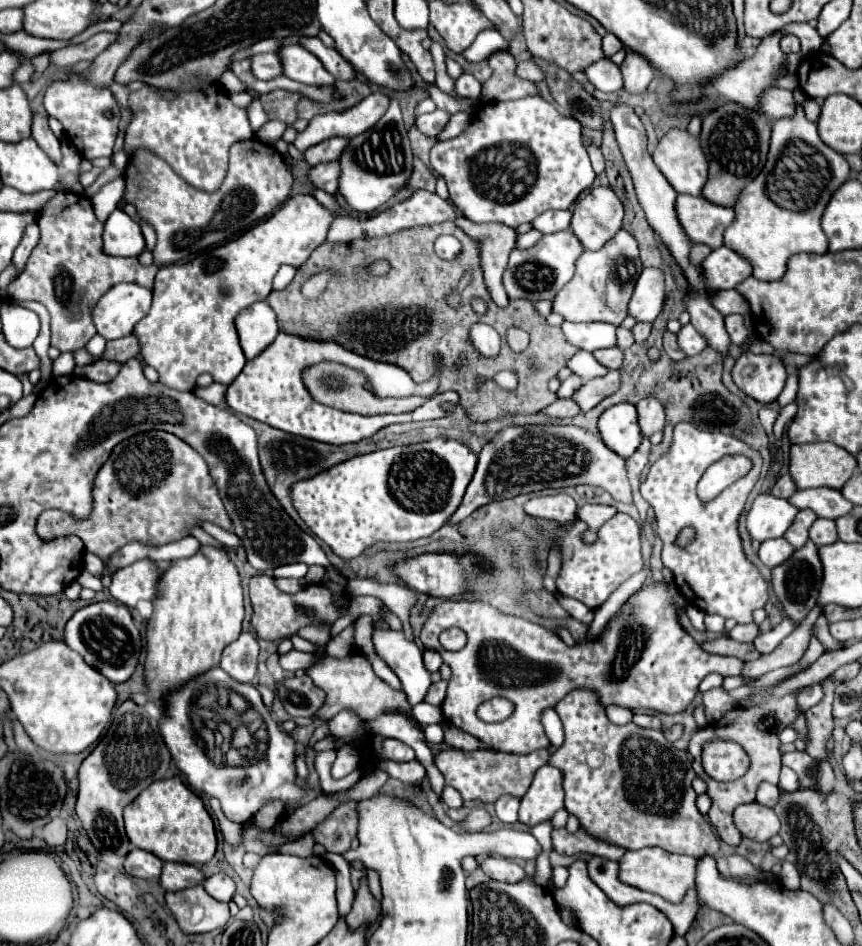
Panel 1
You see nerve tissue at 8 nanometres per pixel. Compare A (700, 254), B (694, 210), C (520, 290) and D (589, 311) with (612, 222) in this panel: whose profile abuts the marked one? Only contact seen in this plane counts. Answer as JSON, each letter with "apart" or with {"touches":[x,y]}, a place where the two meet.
{"A":"apart","B":"apart","C":{"touches":[577,238]},"D":{"touches":[605,243]}}

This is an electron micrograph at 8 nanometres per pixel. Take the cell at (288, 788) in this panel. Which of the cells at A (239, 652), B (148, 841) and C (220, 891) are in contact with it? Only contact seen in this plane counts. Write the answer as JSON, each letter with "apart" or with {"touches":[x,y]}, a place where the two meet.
{"A":{"touches":[232,677]},"B":{"touches":[189,786]},"C":"apart"}

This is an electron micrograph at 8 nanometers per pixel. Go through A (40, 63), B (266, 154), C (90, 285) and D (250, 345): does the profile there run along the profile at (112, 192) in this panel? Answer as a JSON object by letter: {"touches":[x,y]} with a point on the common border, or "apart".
{"A":"apart","B":{"touches":[125,188]},"C":{"touches":[94,213]},"D":"apart"}

